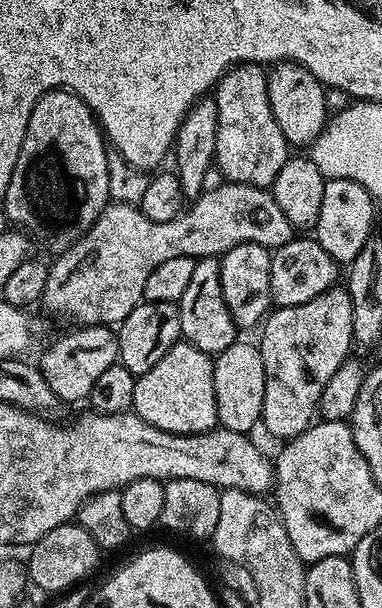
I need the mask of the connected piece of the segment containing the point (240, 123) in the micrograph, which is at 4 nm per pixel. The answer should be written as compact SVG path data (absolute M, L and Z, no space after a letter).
M236 64L230 68L215 89L217 102L217 133L215 134L215 168L221 171L230 184L246 184L255 188L269 188L275 182L279 170L291 155L291 145L283 138L275 114L271 114L271 102L267 98L267 72L259 64Z

